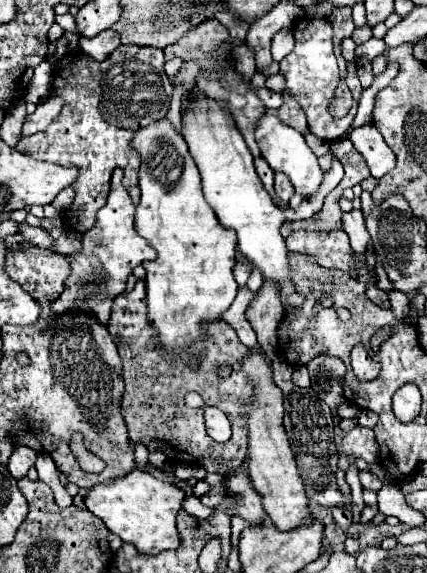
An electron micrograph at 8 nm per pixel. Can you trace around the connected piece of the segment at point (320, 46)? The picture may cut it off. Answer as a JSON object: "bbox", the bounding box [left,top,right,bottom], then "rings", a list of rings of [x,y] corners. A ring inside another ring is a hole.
{"bbox":[279,18,363,142],"rings":[[[301,18],[293,27],[295,39],[293,52],[287,54],[279,62],[279,66],[281,66],[279,72],[287,80],[287,92],[297,100],[297,104],[305,112],[311,134],[315,134],[317,138],[327,140],[327,142],[333,142],[333,140],[341,138],[351,128],[353,118],[357,114],[357,102],[359,102],[359,96],[363,92],[363,88],[359,84],[359,78],[357,78],[357,72],[355,72],[355,62],[351,62],[351,74],[347,74],[349,76],[347,84],[349,84],[353,96],[357,96],[355,98],[355,106],[341,120],[337,120],[337,118],[333,118],[329,114],[329,102],[333,100],[333,92],[335,92],[337,82],[339,82],[339,74],[337,76],[331,74],[331,72],[337,72],[337,60],[335,60],[335,54],[333,54],[331,34],[333,32],[331,32],[331,22],[329,20],[325,20],[325,18]],[[331,66],[333,66],[333,70],[331,70]]]}

